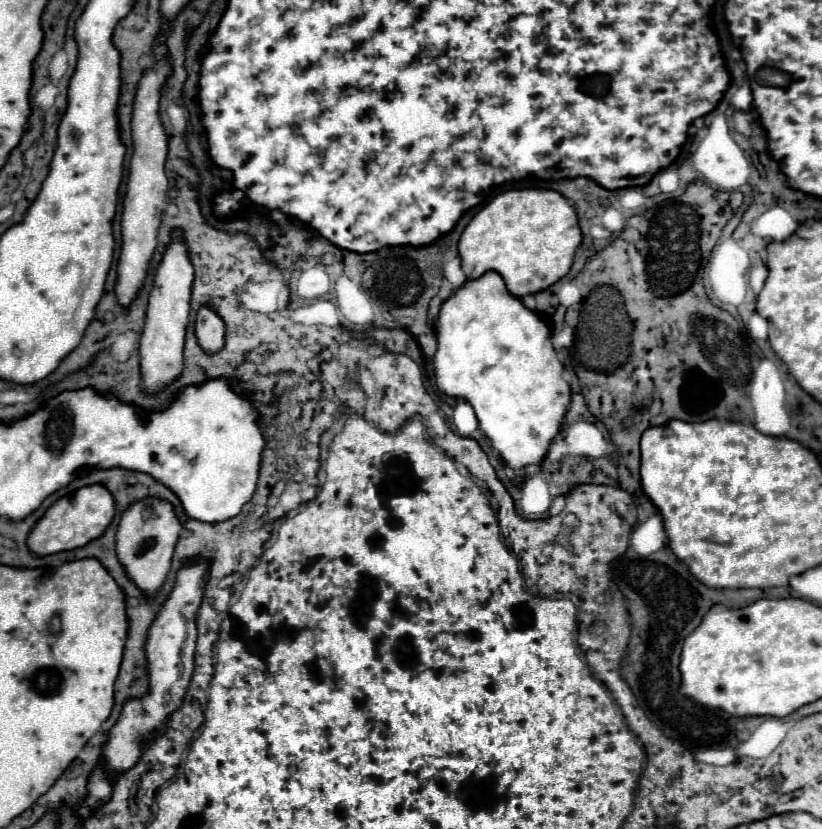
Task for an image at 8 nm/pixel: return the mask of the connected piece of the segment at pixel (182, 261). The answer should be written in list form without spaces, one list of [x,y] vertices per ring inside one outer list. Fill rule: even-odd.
[[[181,228],[171,232],[171,242],[167,244],[163,258],[157,266],[153,288],[149,292],[149,306],[145,316],[145,326],[141,334],[139,358],[141,358],[141,374],[149,392],[161,390],[165,384],[175,380],[183,368],[183,342],[185,328],[189,322],[189,294],[193,290],[193,264],[189,258],[189,248]]]

